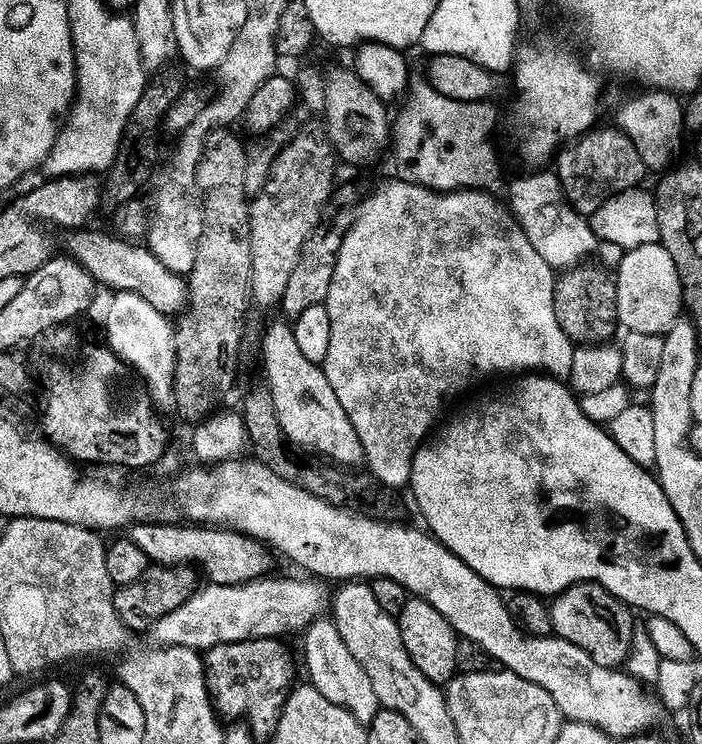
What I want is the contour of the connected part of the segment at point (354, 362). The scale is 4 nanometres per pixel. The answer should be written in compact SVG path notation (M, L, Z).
M403 178L395 179L378 185L365 200L363 197L352 227L342 238L342 246L338 250L328 293L323 302L330 320L330 346L326 346L326 358L322 367L330 390L334 390L338 406L354 428L363 463L368 463L368 468L372 471L371 479L385 488L400 490L408 484L412 473L412 455L425 443L427 436L424 435L439 418L448 396L462 391L467 384L472 384L483 376L494 375L495 372L528 374L535 370L555 378L567 377L574 345L562 326L558 326L558 318L554 318L554 270L538 255L538 250L530 246L530 238L526 238L526 234L520 229L520 223L503 203L500 205L492 197L491 191L462 188L454 192L436 192L433 188L423 188L420 184L411 184Z

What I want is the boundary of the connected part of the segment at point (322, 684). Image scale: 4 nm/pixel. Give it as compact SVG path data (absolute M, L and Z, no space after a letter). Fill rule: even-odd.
M317 618L304 629L304 664L308 667L307 679L322 694L322 698L330 698L338 706L342 706L360 724L367 726L374 714L381 708L374 694L374 686L370 686L370 678L366 678L366 670L354 662L354 654L346 650L346 644L332 625L331 619Z

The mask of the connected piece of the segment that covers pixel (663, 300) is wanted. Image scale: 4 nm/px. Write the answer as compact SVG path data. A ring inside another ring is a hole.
M659 242L627 249L621 255L619 264L615 265L614 283L616 285L616 323L621 329L658 336L667 332L668 327L678 319L678 313L682 308L680 279L672 268L670 250L666 250Z

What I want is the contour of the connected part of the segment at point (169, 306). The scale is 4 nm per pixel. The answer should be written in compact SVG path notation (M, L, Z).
M69 231L66 252L92 275L97 285L105 289L133 292L158 313L176 314L187 305L188 287L185 277L162 266L162 262L158 262L143 243L129 242L115 235L107 236L104 232L88 231Z

